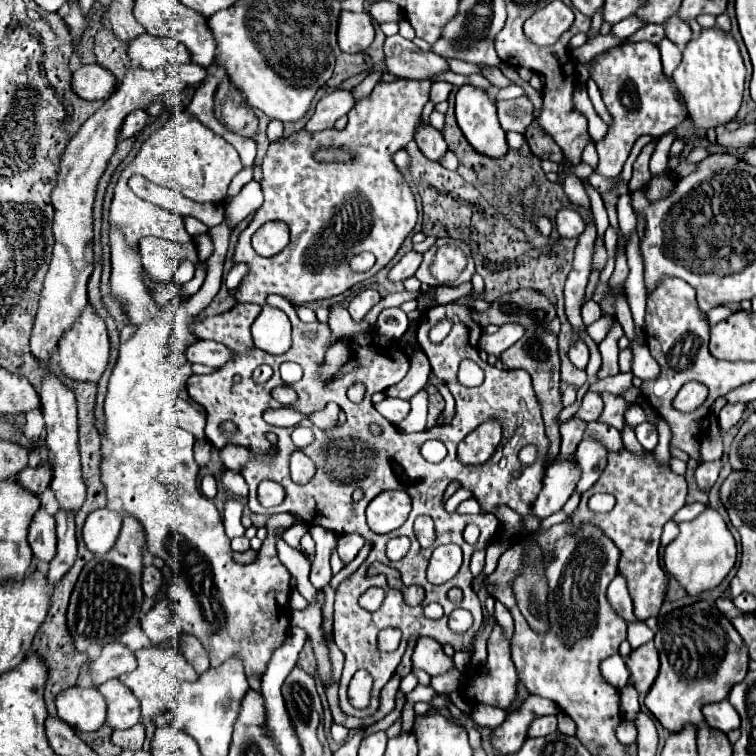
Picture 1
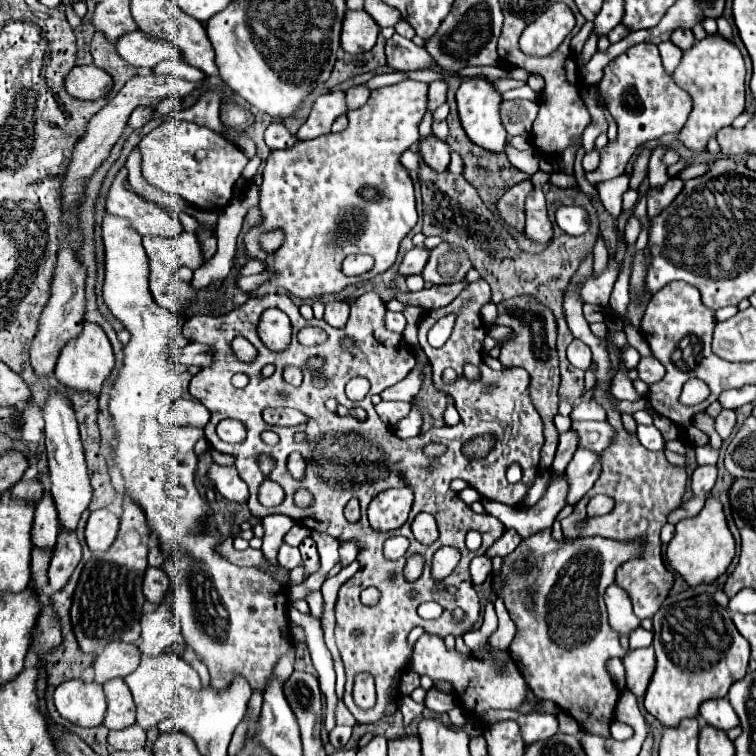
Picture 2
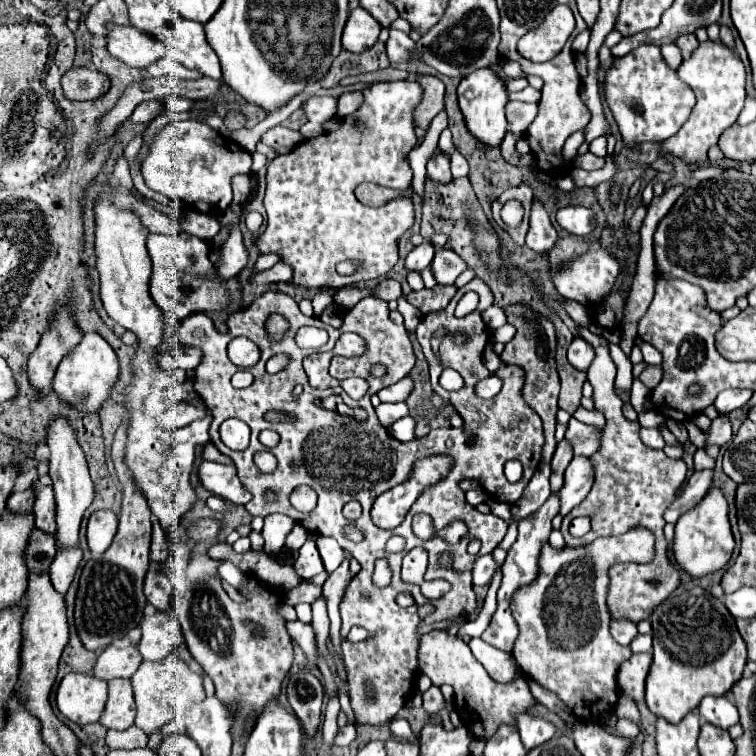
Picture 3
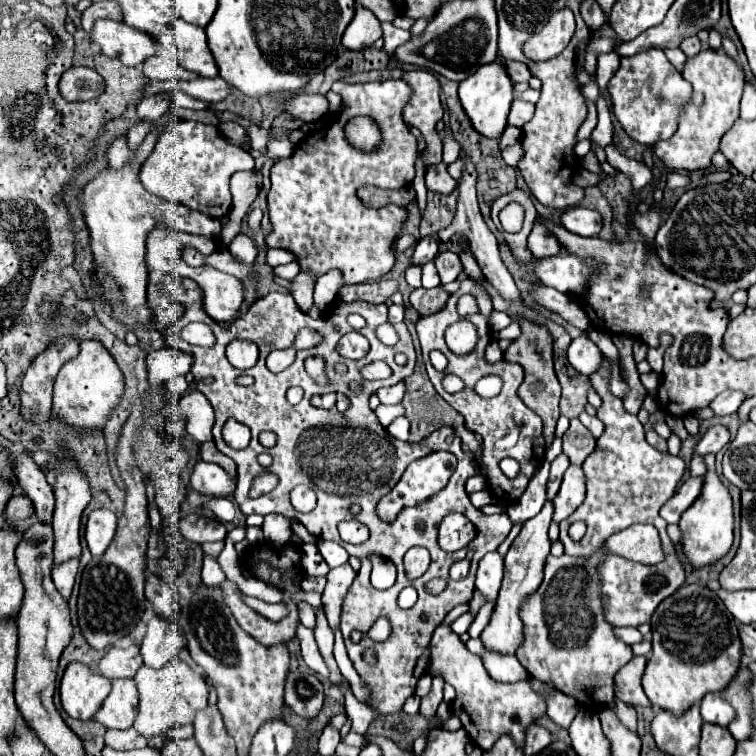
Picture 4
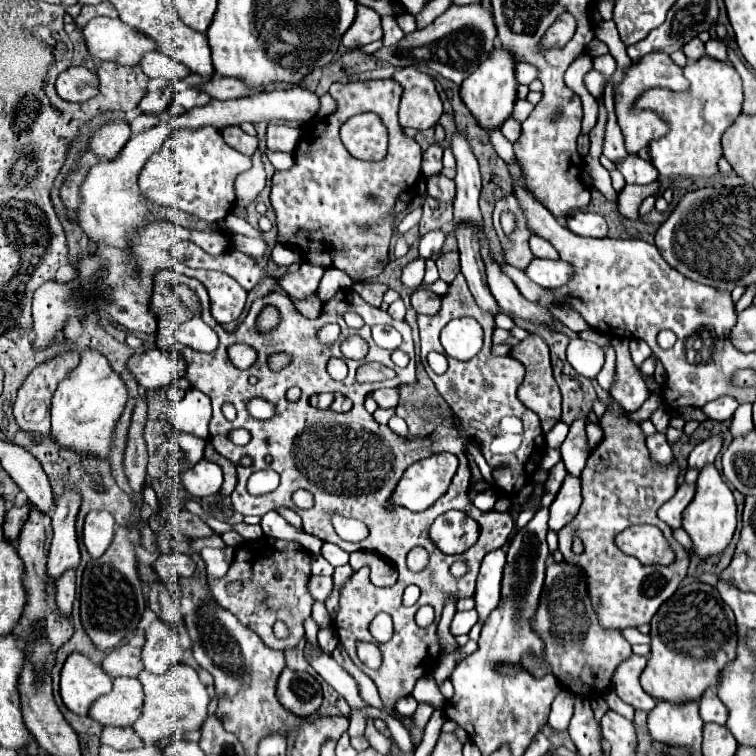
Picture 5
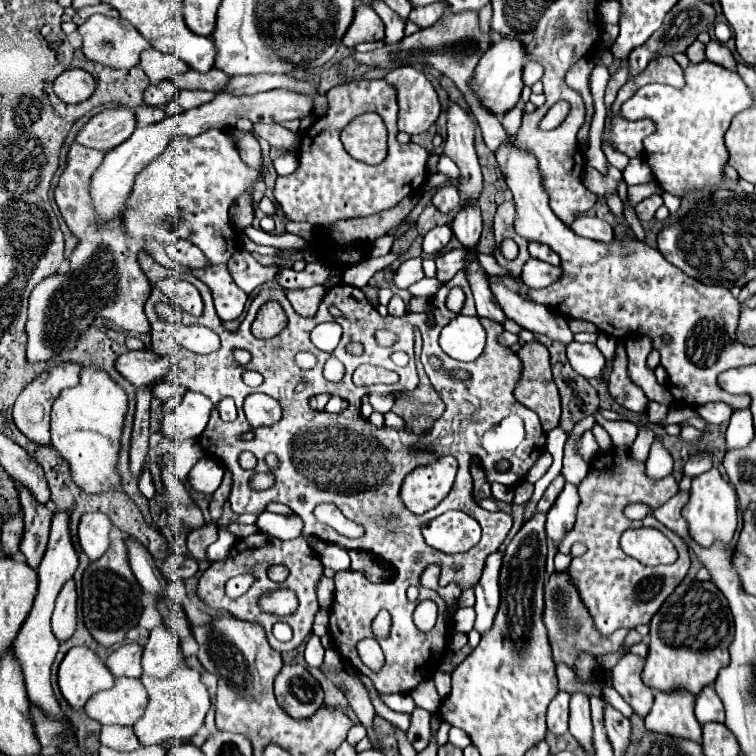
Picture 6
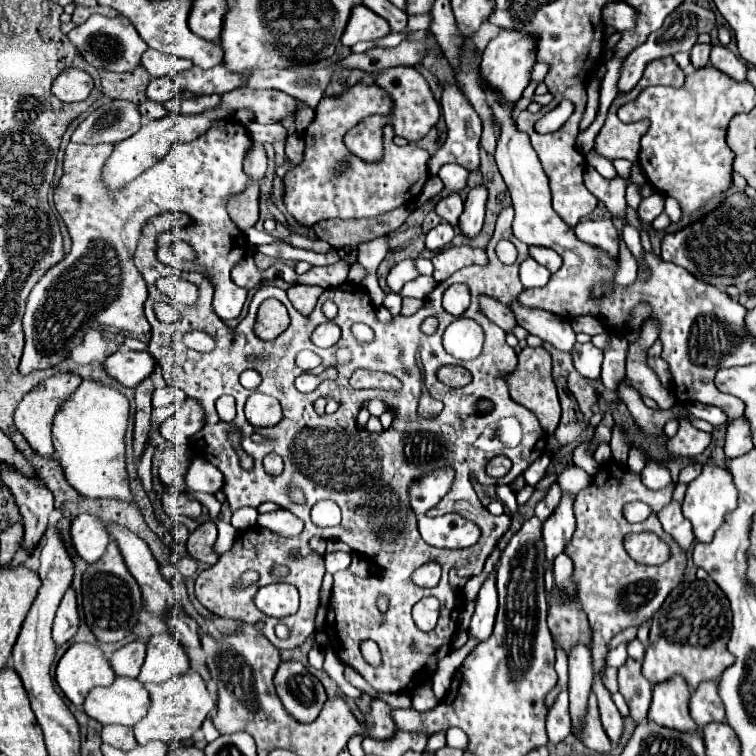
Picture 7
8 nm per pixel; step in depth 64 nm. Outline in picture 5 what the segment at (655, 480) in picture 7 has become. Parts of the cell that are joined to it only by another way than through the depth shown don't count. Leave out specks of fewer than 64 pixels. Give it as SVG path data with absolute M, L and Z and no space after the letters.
M654 434L654 436L646 438L646 444L648 444L648 450L650 450L650 456L652 456L654 464L658 464L662 468L672 464L674 456L672 456L670 444L666 440L666 434Z

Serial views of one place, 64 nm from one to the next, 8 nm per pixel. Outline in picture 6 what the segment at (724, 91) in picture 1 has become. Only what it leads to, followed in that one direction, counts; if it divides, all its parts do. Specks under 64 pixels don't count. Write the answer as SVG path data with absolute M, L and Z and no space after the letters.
M704 60L702 64L686 68L684 88L676 90L672 86L648 84L621 109L626 120L648 116L654 122L656 130L644 140L642 158L660 188L682 198L688 190L712 190L726 178L724 166L728 164L728 148L724 144L724 134L730 120L752 104L752 92L736 72Z

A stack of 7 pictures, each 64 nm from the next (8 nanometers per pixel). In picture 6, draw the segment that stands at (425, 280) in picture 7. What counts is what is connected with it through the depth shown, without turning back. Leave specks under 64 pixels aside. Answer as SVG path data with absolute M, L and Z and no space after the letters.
M422 278L420 282L414 282L410 288L408 288L408 292L412 294L412 296L426 296L426 298L430 298L430 296L434 296L434 292L440 288L442 284L436 280L436 278Z

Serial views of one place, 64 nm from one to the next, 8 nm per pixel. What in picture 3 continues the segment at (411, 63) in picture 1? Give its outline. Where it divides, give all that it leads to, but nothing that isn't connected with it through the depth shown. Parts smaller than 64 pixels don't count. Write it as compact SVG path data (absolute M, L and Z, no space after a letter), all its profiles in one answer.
M388 28L388 34L390 34L390 38L386 42L386 52L388 52L390 62L410 60L408 50L414 48L414 40L406 32L396 30L396 28Z

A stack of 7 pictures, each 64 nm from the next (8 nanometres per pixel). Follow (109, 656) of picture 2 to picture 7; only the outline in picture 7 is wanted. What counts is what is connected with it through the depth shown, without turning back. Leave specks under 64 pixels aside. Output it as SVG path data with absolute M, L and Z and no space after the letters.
M140 640L128 642L120 650L116 650L110 658L110 664L118 676L130 676L136 678L140 674L142 662L144 662L144 648L146 644Z

